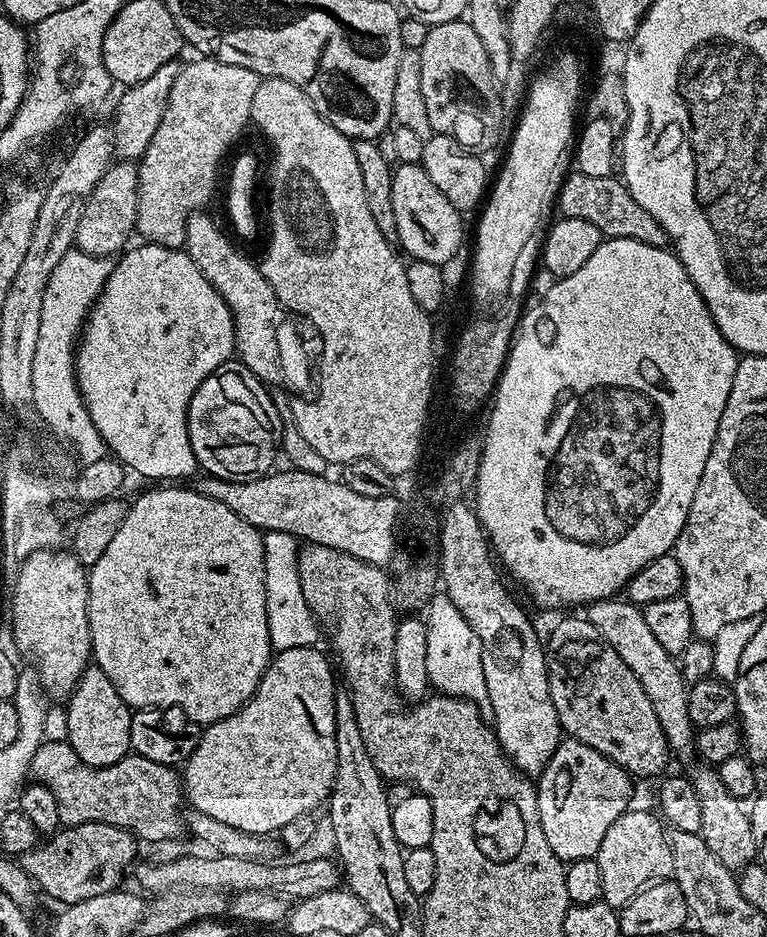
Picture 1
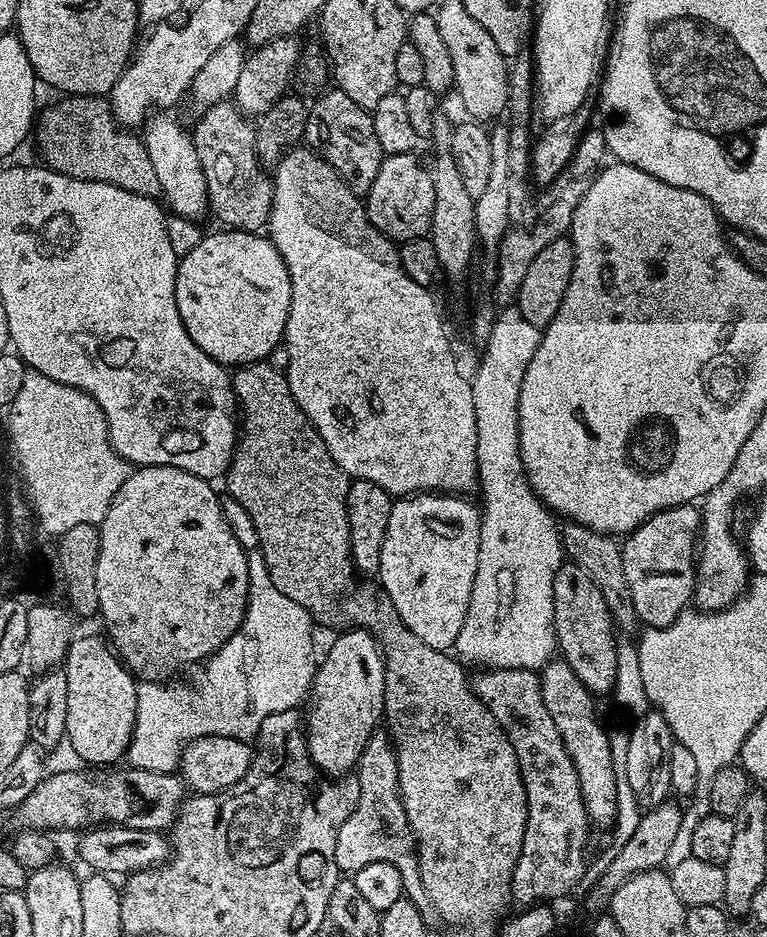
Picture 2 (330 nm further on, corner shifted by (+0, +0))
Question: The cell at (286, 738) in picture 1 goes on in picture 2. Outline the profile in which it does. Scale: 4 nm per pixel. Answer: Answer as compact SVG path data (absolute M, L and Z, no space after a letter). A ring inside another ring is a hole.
M353 628L339 633L340 636L332 644L332 649L328 653L323 653L322 659L316 665L316 676L312 680L310 695L307 697L308 716L306 712L306 739L308 741L308 756L316 763L316 767L324 774L348 774L355 769L356 763L360 761L362 750L366 742L370 742L372 733L381 727L384 720L384 655L380 653L380 646L376 642L376 637L364 628Z

